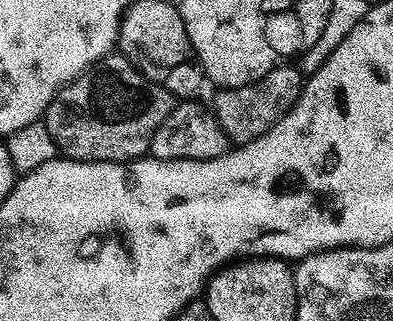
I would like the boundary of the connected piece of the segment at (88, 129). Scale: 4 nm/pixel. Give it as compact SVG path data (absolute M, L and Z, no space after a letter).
M111 54L103 58L103 60L98 61L98 63L91 66L91 68L86 69L82 75L77 76L72 83L65 84L65 86L55 94L50 105L46 107L44 123L48 130L48 134L52 138L55 149L57 149L65 159L116 160L119 162L125 162L127 160L136 160L145 157L147 153L149 153L152 134L156 134L160 122L164 122L164 118L168 118L168 114L174 109L175 103L176 97L174 97L168 90L164 90L164 86L160 86L156 82L152 82L147 76L142 75L142 73L135 68L134 63L132 63L131 60L126 59L126 57L121 54Z

